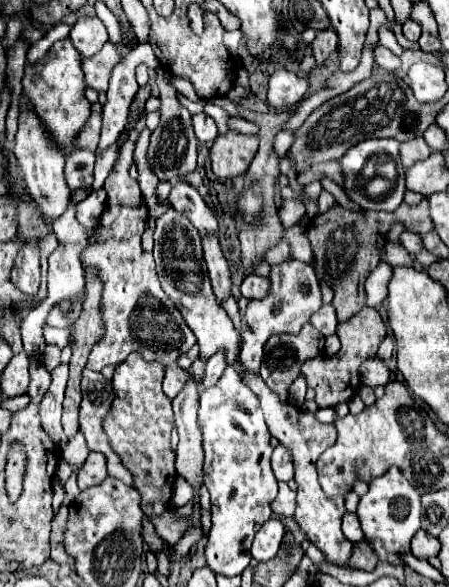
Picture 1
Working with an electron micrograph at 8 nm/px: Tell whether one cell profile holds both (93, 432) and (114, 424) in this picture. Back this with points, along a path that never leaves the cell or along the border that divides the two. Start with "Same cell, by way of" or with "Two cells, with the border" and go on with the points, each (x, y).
Two cells, with the border (111, 381), (115, 390), (115, 400), (105, 417), (103, 429), (109, 436), (111, 447), (119, 455), (128, 472), (133, 474), (135, 480), (133, 487)

